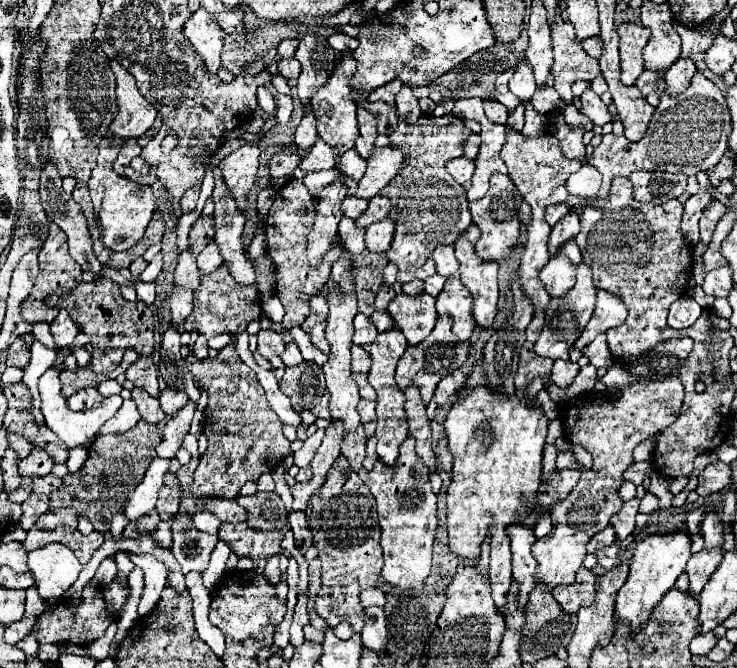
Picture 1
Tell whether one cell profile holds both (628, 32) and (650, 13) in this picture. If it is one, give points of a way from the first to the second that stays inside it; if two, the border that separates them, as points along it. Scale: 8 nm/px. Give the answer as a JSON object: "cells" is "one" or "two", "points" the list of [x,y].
{"cells":"two","points":[[642,25],[643,27],[649,29],[650,31],[649,42],[647,43],[647,45],[645,45],[645,48],[642,52],[644,59],[644,70]]}

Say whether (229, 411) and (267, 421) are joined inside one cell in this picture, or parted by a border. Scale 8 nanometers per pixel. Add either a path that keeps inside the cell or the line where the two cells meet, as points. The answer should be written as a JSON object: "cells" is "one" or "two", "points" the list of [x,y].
{"cells":"one","points":[[251,419]]}

